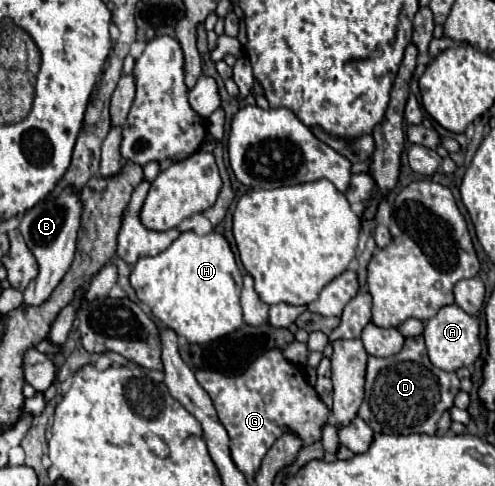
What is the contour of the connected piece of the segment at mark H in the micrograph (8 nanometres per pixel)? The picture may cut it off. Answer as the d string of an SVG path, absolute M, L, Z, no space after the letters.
M184 231L162 253L140 257L132 267L130 285L134 287L136 297L142 303L150 305L152 313L164 327L174 329L180 337L186 337L190 343L210 343L236 331L242 325L242 307L240 307L242 273L226 237L216 231L208 235L196 235L194 231Z

